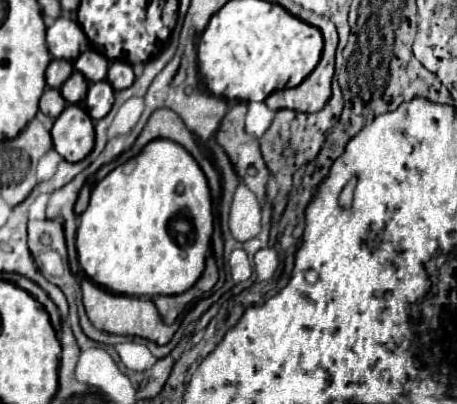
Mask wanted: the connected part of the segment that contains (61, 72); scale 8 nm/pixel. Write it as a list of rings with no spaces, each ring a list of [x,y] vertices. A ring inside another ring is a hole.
[[[51,60],[51,64],[47,66],[47,84],[51,88],[61,88],[63,82],[73,74],[73,64],[69,60]]]

